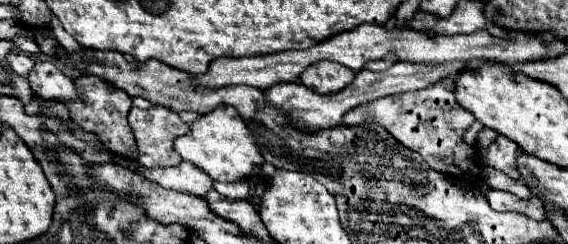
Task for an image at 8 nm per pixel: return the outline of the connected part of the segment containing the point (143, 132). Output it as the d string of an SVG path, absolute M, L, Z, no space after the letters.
M132 108L128 114L130 128L138 146L138 162L146 168L176 166L182 162L180 154L174 150L174 140L184 136L190 130L176 112L168 108L150 108L140 110Z

